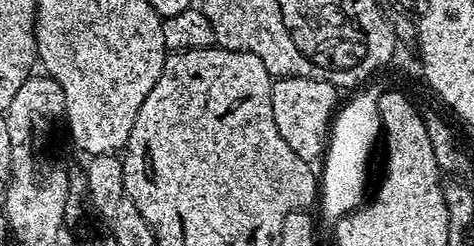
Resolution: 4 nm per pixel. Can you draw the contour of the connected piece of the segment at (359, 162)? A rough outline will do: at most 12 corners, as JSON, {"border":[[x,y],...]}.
{"border":[[382,92],[339,107],[320,176],[326,221],[361,207]]}

